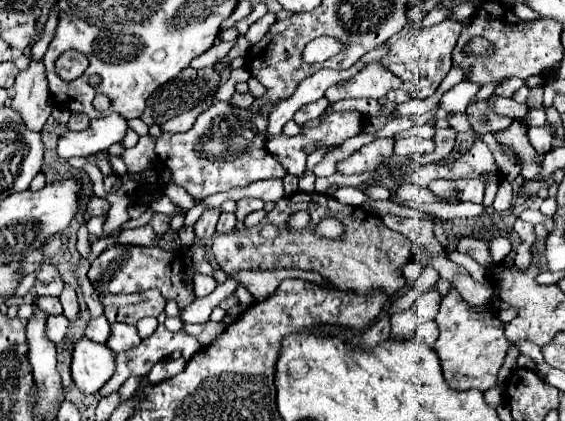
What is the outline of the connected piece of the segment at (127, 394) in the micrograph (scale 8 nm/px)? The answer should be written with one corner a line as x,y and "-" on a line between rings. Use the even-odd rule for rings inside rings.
131,376
122,384
118,390
120,393
120,403
123,403
126,401
126,399
132,397
133,393
135,393
142,380
143,377

